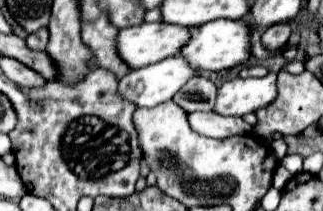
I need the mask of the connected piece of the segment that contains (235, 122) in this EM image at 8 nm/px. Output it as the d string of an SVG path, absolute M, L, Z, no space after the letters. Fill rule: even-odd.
M187 113L187 121L193 131L205 137L231 137L241 133L251 133L251 125L241 117L223 117L217 113Z

